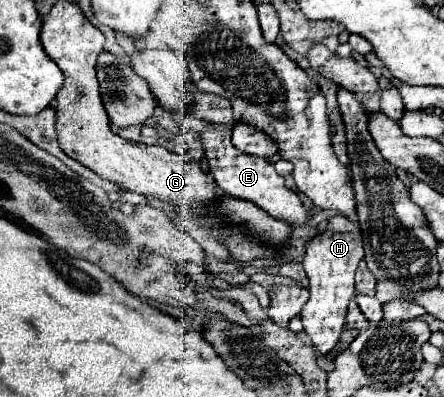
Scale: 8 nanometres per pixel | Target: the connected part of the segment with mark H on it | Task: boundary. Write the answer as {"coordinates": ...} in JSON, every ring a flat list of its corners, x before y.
{"coordinates":[[344,215,332,217,326,231,322,235,316,235,308,243,302,265,310,279,310,299,304,305,300,319,304,323,304,331,314,343,318,357,330,353,340,339,346,321,346,307,348,301,354,297,354,273,362,257,364,249,362,249,360,227,358,223,346,219]]}

